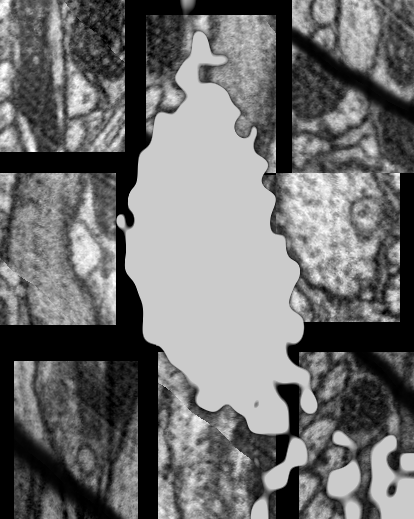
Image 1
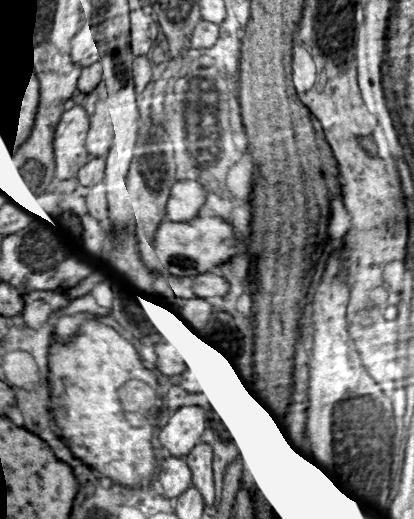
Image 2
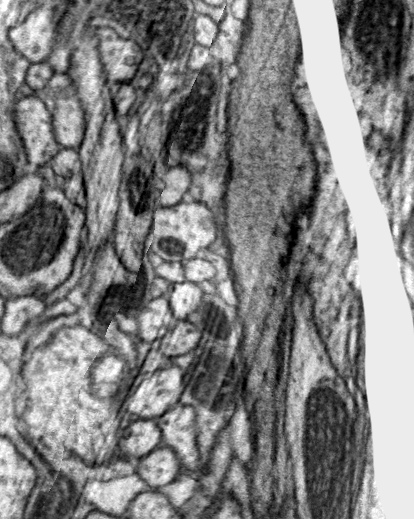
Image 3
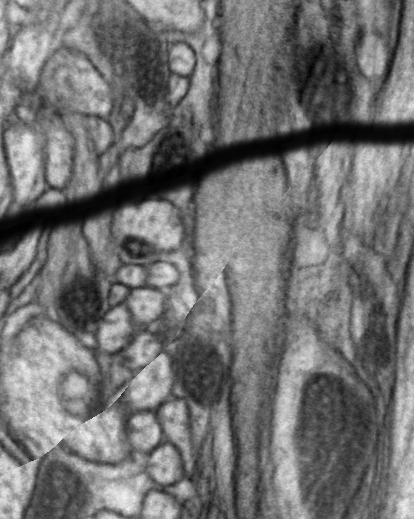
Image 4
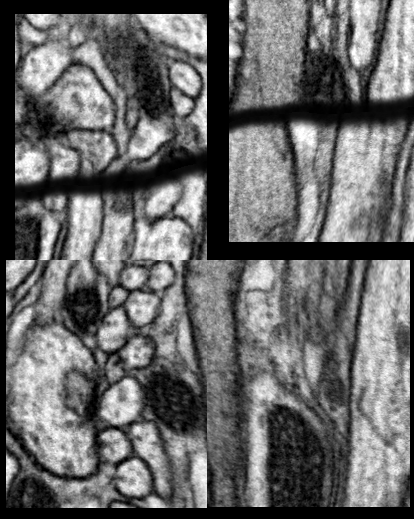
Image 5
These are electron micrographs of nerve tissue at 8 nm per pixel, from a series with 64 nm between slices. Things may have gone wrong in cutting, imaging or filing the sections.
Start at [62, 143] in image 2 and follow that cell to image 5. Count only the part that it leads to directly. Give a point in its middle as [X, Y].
[29, 163]

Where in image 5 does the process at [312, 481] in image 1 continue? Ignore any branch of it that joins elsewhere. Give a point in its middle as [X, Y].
[115, 446]

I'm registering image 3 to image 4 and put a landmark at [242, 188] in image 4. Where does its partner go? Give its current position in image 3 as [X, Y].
[269, 182]

